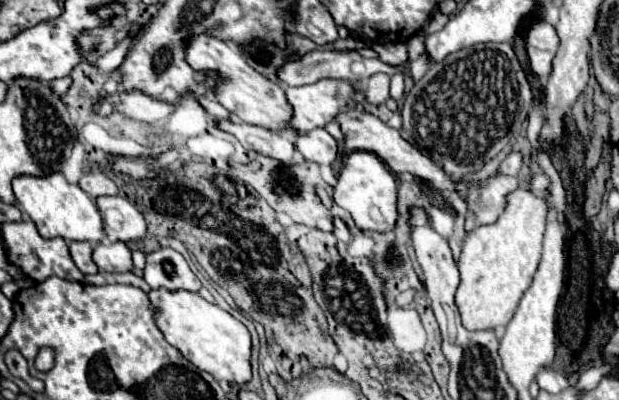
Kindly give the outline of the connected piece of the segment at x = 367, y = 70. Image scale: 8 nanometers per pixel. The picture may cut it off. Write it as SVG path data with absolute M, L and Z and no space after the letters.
M311 51L303 55L299 61L289 61L279 69L279 79L283 85L307 85L317 83L325 77L329 79L345 79L345 81L361 81L371 77L373 73L389 73L393 75L397 69L385 65L379 59L365 59L357 51Z

